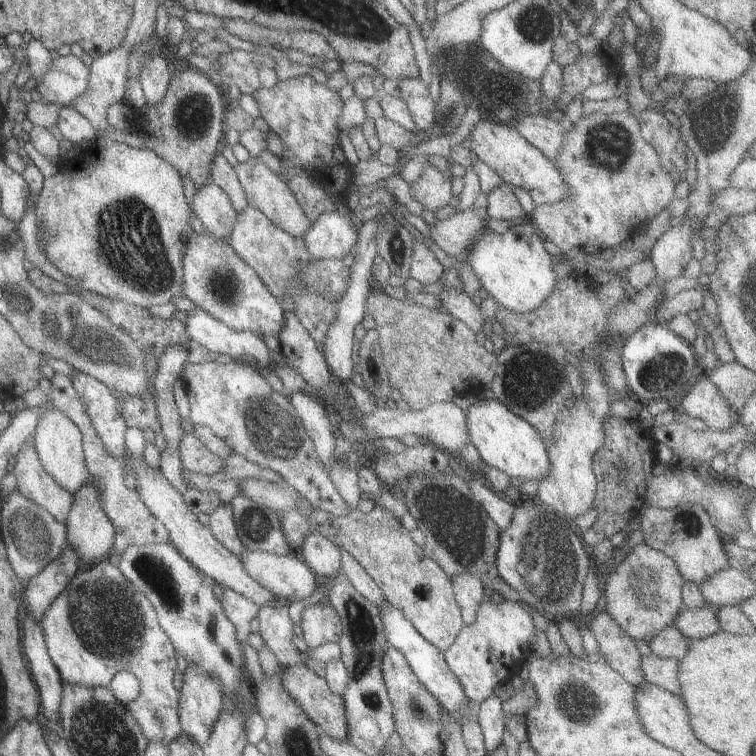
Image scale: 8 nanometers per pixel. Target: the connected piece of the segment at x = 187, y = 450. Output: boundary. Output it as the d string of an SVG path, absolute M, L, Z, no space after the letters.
M183 434L179 442L179 458L185 472L211 476L223 470L223 458L211 454L195 434Z

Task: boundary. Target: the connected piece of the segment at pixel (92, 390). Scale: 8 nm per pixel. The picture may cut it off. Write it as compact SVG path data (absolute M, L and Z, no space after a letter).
M75 374L73 388L85 406L85 412L91 420L93 430L97 432L99 440L105 446L105 452L123 462L125 454L125 420L119 414L117 398L107 384L99 382L89 374Z

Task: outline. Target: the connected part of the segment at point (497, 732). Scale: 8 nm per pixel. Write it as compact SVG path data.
M495 696L477 704L477 724L481 728L487 754L497 750L501 746L501 734L505 730L505 712L503 704Z

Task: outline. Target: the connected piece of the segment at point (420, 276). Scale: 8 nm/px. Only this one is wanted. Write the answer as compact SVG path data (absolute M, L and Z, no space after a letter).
M415 242L413 252L411 252L411 264L407 268L407 276L417 286L423 286L423 284L431 284L439 280L443 276L443 268L423 244Z

